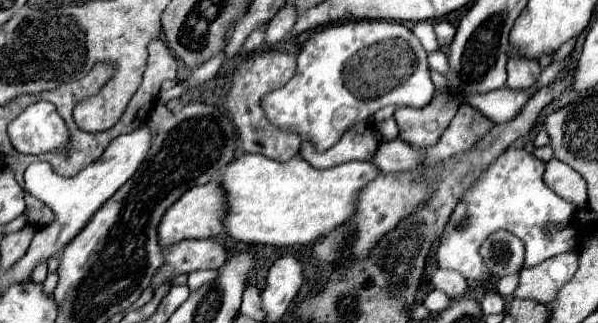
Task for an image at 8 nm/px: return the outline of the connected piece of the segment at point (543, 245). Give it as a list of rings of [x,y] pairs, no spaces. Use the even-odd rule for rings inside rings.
[[[509,148],[503,152],[503,156],[497,158],[487,168],[487,176],[475,184],[465,198],[459,202],[455,212],[451,214],[451,220],[447,222],[447,228],[441,236],[441,244],[437,248],[437,266],[449,268],[459,272],[463,278],[483,280],[487,278],[487,270],[483,262],[479,260],[479,244],[483,238],[497,230],[509,230],[525,244],[525,266],[537,266],[547,258],[553,258],[555,254],[573,250],[577,244],[575,230],[571,226],[555,232],[553,236],[543,234],[545,222],[557,222],[567,224],[573,214],[575,206],[571,202],[559,198],[545,182],[543,182],[543,170],[545,164],[533,158],[533,154],[525,150]]]

